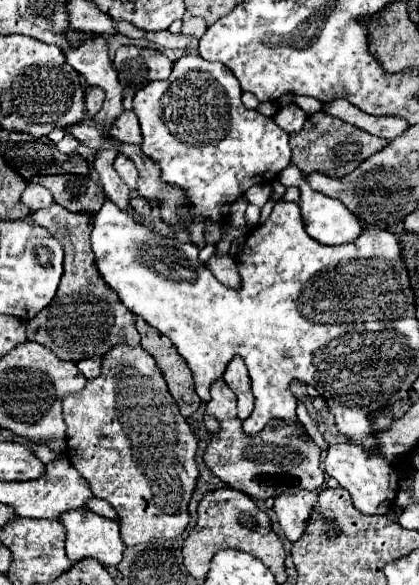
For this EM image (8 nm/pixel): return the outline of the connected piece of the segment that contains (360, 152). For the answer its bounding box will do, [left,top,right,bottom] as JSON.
[290,111,388,177]

